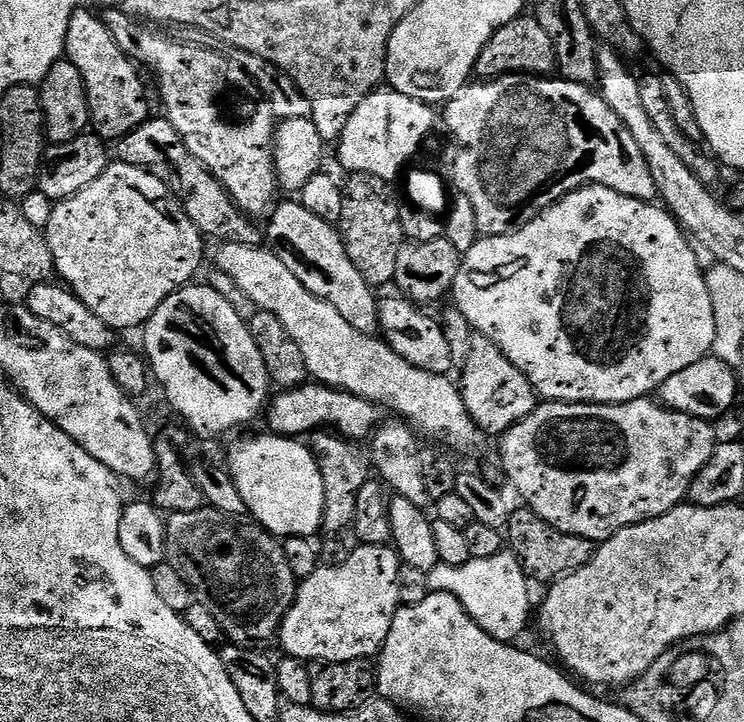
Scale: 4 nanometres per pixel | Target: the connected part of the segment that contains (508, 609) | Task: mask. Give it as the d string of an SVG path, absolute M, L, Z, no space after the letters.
M505 550L494 554L494 558L478 558L466 562L466 566L438 566L428 573L428 581L434 592L449 592L454 594L468 614L476 622L478 626L482 626L482 630L486 630L486 634L490 634L495 640L505 642L516 642L520 635L524 632L524 627L528 624L528 615L533 615L534 604L532 608L532 596L528 593L530 581L524 575L522 566L518 562L518 558L510 550Z

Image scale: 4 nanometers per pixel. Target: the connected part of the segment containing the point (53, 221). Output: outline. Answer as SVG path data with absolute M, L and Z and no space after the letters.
M119 162L109 163L104 173L98 178L94 178L94 182L90 182L90 186L86 186L86 190L78 190L78 194L74 194L69 200L62 200L56 204L54 214L50 218L50 226L46 229L46 237L49 248L53 252L53 258L56 260L55 271L57 273L60 272L62 278L60 280L98 318L102 318L106 326L113 330L136 328L139 324L140 327L147 325L149 318L154 314L154 310L158 310L158 306L162 306L162 302L167 296L174 294L179 288L191 285L195 281L192 279L195 278L196 271L200 268L200 263L204 260L204 244L206 245L205 237L201 236L200 231L194 226L194 222L190 222L190 218L186 218L186 214L176 200L175 194L158 177L146 170L142 170L138 166L130 166Z

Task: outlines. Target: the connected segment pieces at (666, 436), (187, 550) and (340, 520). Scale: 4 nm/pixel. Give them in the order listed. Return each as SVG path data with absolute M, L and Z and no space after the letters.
M641 398L621 404L567 404L565 400L550 400L537 403L529 416L522 418L522 422L518 422L509 432L499 437L498 444L500 444L500 460L504 463L504 472L527 507L539 514L546 522L550 522L550 526L566 534L578 534L582 538L603 542L618 534L618 530L641 524L650 518L658 518L674 510L679 504L685 503L690 482L694 482L698 470L702 470L702 466L710 462L716 449L718 437L712 427L709 421L692 416L689 412L675 412L672 408L665 408L663 404L652 398Z
M209 507L190 510L189 512L173 512L166 520L166 554L168 555L166 563L174 566L174 570L178 570L178 574L182 574L182 578L186 578L186 582L192 587L193 593L203 603L210 605L210 611L214 614L214 618L218 618L218 622L224 627L227 639L231 643L240 645L242 648L264 646L260 644L266 643L267 640L275 641L279 637L280 627L283 624L285 614L291 610L291 606L295 602L298 577L296 578L296 572L292 569L292 560L288 557L287 550L280 544L283 543L273 536L272 533L265 530L262 525L257 524L255 520L222 514L218 510Z
M335 430L312 432L310 447L312 456L316 459L318 474L322 474L322 490L324 491L323 531L333 532L352 527L358 493L362 491L362 486L366 486L366 482L374 472L369 449L363 443L349 439Z

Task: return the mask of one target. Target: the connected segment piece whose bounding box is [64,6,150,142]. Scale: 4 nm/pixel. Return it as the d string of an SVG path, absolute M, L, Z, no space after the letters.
M77 7L72 13L66 30L64 56L78 66L78 74L82 74L82 82L86 82L91 131L105 142L115 142L149 119L148 96L144 93L141 69L126 55L122 46L114 42L114 34L106 30L103 19L95 11L85 8Z

